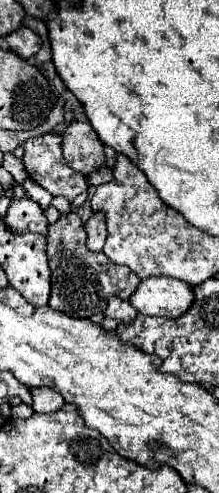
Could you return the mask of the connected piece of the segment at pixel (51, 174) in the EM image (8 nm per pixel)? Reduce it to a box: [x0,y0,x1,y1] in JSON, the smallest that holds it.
[23,132,87,202]

